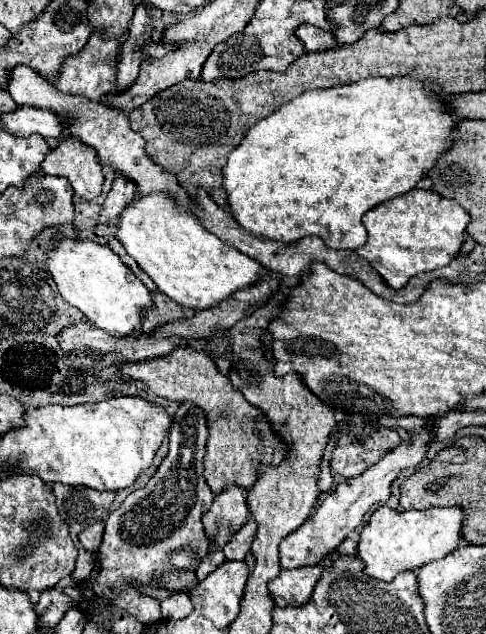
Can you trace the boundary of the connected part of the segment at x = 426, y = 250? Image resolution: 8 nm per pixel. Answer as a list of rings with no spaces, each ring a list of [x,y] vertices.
[[[412,189],[388,203],[382,203],[380,207],[370,209],[362,223],[368,231],[368,241],[358,247],[356,253],[370,261],[392,289],[400,289],[406,287],[410,277],[444,267],[458,255],[470,215],[452,199],[444,199],[434,191]]]

